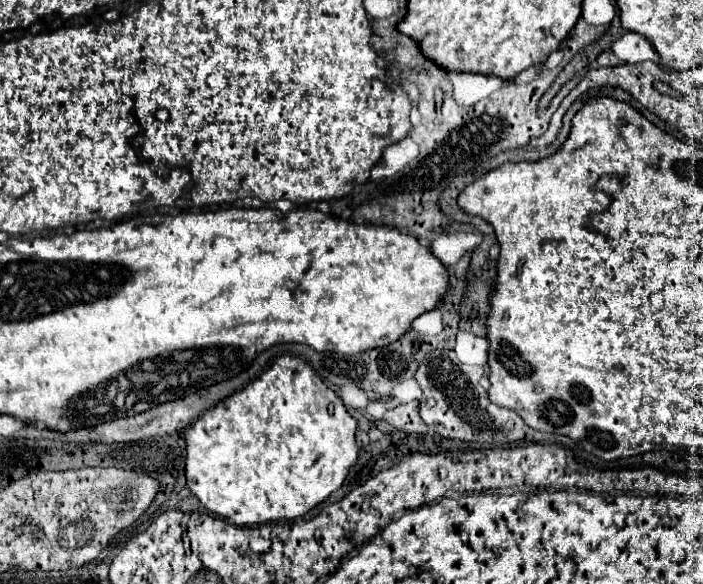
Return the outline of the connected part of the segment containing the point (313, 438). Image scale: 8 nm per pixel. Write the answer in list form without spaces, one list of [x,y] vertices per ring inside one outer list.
[[[280,356],[260,378],[256,378],[254,382],[250,382],[248,386],[244,386],[242,390],[230,394],[228,398],[220,400],[214,408],[206,410],[184,434],[186,440],[186,484],[190,488],[190,492],[202,502],[202,506],[206,506],[210,512],[230,520],[236,526],[252,526],[252,524],[264,524],[264,522],[280,522],[280,520],[296,520],[302,518],[304,514],[308,514],[314,506],[318,506],[320,502],[324,502],[336,488],[342,486],[342,482],[348,476],[348,470],[356,464],[358,460],[358,444],[354,440],[356,434],[356,420],[346,412],[342,400],[334,394],[334,390],[330,390],[312,370],[312,366],[308,366],[302,358],[298,356]]]

